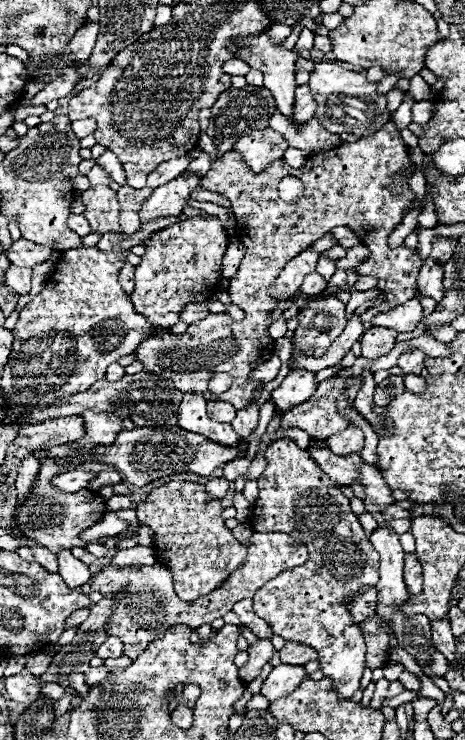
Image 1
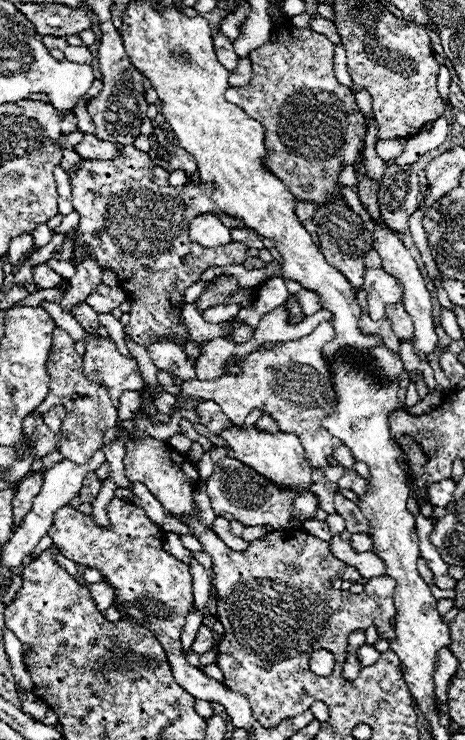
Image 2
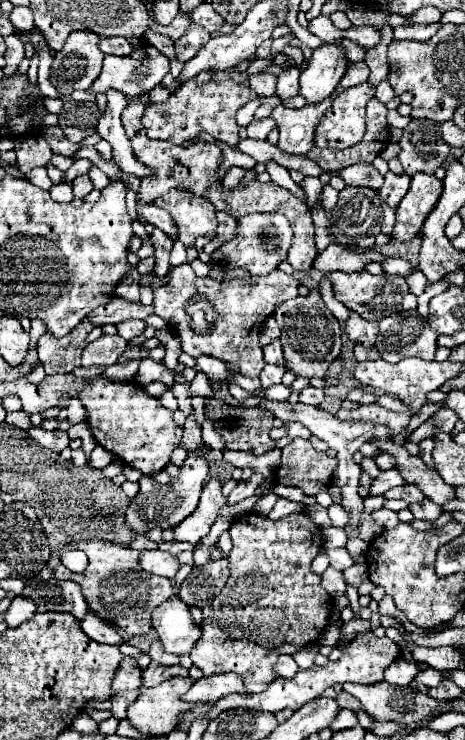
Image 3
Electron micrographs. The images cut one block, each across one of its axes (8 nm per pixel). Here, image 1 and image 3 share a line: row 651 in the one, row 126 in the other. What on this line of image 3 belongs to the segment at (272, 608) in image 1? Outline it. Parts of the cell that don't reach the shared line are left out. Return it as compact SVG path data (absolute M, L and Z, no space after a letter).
M362 82L344 90L334 102L332 108L320 118L316 126L314 146L324 148L350 148L358 144L366 130L366 104L376 94L376 86Z

